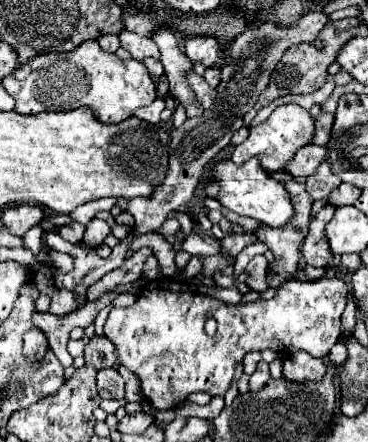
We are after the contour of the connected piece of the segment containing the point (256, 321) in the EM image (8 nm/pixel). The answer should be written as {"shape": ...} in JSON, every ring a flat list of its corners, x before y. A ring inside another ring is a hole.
{"shape":[[322,277,316,281,292,279,278,289,276,297,266,301,258,299,242,305,240,303,226,305,216,297,198,295,190,291,180,291,180,293,174,291,172,295,171,290,163,289,160,283,154,280,145,285,143,292,141,291,138,299,134,301,134,305,116,307,116,313,110,313,104,331,106,337,116,345,116,353,120,355,122,365,138,375,142,383,142,393,150,403,150,407,156,411,168,411,196,391,206,391,212,397,224,395,230,387,236,367,242,363,248,351,272,349,282,353,294,353,298,349,304,349,318,359,328,355,332,345,342,335,340,315,346,307,346,301,348,301,348,285,340,277,332,277,332,279],[208,317,218,319,218,337,208,337,204,333,204,325]]}

